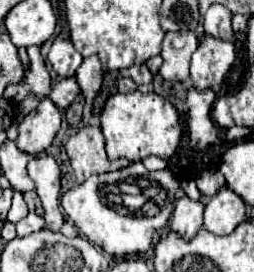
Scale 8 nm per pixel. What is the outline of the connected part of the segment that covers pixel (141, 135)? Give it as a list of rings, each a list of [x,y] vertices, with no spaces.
[[[138,90],[132,94],[114,94],[106,100],[104,110],[100,114],[102,134],[106,138],[106,154],[110,160],[128,158],[130,162],[140,162],[146,156],[158,156],[168,160],[182,136],[182,126],[176,108],[158,94],[140,94]]]

